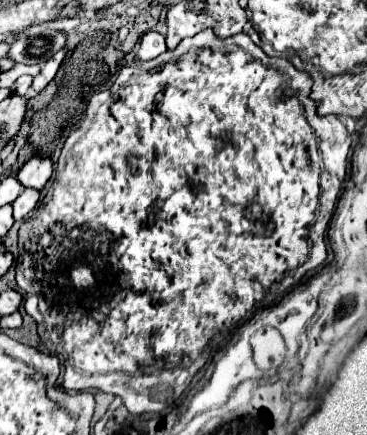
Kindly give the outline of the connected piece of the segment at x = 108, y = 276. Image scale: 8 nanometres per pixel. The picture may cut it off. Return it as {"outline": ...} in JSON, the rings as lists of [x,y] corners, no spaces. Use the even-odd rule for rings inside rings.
{"outline":[[[206,29],[190,39],[184,39],[174,51],[166,51],[146,63],[124,67],[108,91],[92,95],[88,99],[86,111],[78,123],[78,129],[72,131],[64,141],[58,163],[54,167],[48,187],[42,191],[42,199],[40,199],[38,207],[30,213],[30,217],[18,229],[18,263],[24,269],[24,277],[32,283],[32,287],[38,295],[38,309],[44,315],[44,325],[50,335],[50,341],[60,351],[66,353],[66,360],[63,363],[65,371],[62,387],[66,391],[98,389],[104,393],[118,395],[118,397],[122,397],[122,403],[126,405],[126,409],[132,415],[156,413],[156,411],[162,411],[168,405],[172,405],[184,393],[184,389],[190,385],[192,377],[206,363],[208,341],[216,333],[228,331],[258,301],[262,301],[264,299],[262,295],[266,295],[266,285],[282,281],[292,269],[302,265],[306,261],[306,257],[308,257],[308,261],[302,265],[304,271],[316,269],[318,265],[322,265],[326,261],[324,231],[328,229],[330,217],[334,213],[332,207],[336,205],[336,199],[338,199],[338,193],[340,193],[340,187],[342,187],[342,181],[346,175],[346,157],[348,157],[348,149],[350,149],[350,135],[348,135],[344,123],[336,115],[318,117],[318,121],[314,125],[306,121],[306,115],[304,115],[300,99],[296,97],[296,91],[292,91],[292,87],[288,87],[290,77],[284,75],[284,59],[282,57],[268,57],[248,35],[243,33],[237,34],[237,40],[234,40],[233,45],[237,47],[228,47],[228,44],[233,44],[230,38],[221,40],[212,29]],[[76,259],[78,259],[78,265],[86,265],[92,271],[94,285],[76,287]],[[158,363],[160,363],[160,367],[168,367],[168,369],[150,371],[150,367],[152,365],[158,367]]]}

